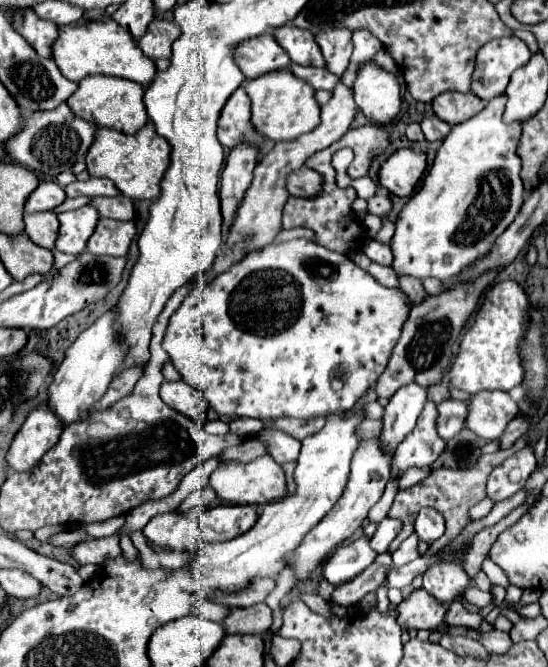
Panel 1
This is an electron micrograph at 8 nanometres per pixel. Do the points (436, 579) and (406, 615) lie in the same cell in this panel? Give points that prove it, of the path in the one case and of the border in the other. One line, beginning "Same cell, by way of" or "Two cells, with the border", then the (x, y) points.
Two cells, with the border (423, 587), (429, 594), (431, 594), (431, 596), (433, 596), (433, 598), (436, 598), (441, 604), (444, 604), (446, 606)

